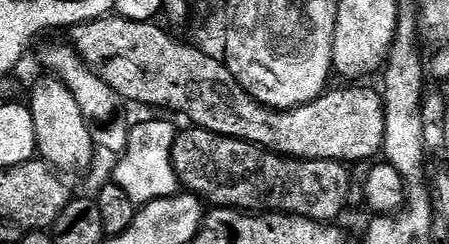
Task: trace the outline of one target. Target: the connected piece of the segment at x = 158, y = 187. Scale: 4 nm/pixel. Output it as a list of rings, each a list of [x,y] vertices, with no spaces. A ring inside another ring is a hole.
[[[145,121],[132,130],[132,141],[112,180],[127,191],[127,195],[138,207],[150,205],[178,192],[179,182],[173,166],[173,144],[179,132],[169,121]]]

